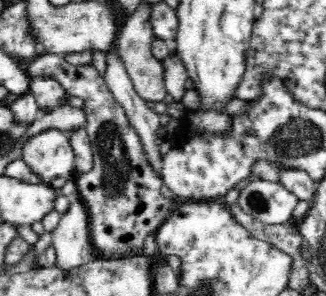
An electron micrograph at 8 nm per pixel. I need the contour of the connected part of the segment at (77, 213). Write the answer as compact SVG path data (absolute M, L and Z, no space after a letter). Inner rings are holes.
M74 191L67 196L71 202L69 209L60 217L58 226L51 232L52 246L56 250L56 267L69 273L72 269L78 268L96 259L90 244L90 235L87 234L87 214L83 204L78 200L78 193Z

